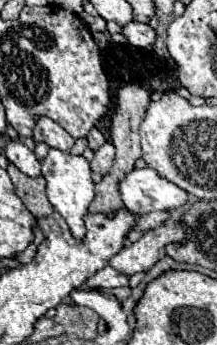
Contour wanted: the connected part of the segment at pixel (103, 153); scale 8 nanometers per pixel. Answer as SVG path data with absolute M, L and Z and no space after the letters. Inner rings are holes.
M107 141L103 147L99 147L99 149L95 151L95 157L93 157L93 161L91 161L91 171L101 173L101 175L107 175L109 169L111 169L113 157L115 157L115 147L113 147L113 143Z

